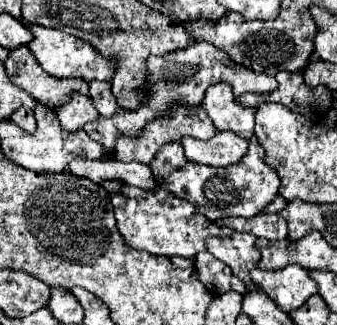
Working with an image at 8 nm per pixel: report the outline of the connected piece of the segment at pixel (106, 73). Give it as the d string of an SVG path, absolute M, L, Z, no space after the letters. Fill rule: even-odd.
M29 26L29 30L33 32L33 40L29 42L29 50L33 52L33 56L37 58L37 62L41 64L41 68L45 72L59 76L59 78L69 78L69 76L79 76L83 80L111 80L113 78L115 62L101 56L85 40L79 40L71 34L57 32L57 30L45 28L45 26Z

